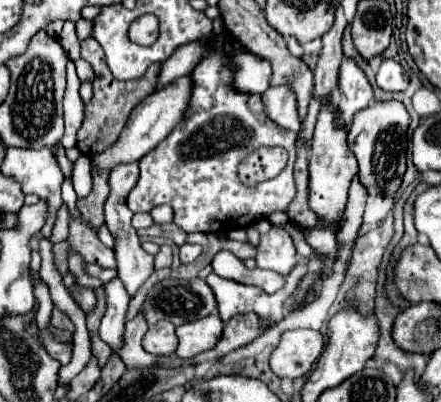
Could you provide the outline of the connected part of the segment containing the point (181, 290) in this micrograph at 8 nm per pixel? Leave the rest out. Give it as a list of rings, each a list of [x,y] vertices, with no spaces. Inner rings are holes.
[[[198,277],[192,279],[192,281],[164,279],[162,283],[154,285],[148,291],[148,295],[146,295],[146,299],[144,299],[142,307],[140,307],[140,311],[144,313],[148,325],[154,325],[158,321],[170,321],[174,325],[184,325],[184,323],[190,323],[190,321],[196,321],[196,319],[202,319],[202,317],[214,313],[214,309],[216,309],[214,293],[208,287],[208,283],[198,279]]]

